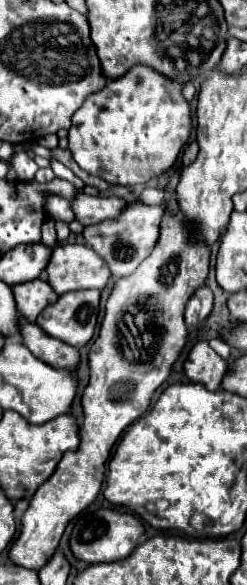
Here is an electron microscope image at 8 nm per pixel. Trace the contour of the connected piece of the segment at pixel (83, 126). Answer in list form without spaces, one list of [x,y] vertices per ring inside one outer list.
[[[136,64],[124,76],[108,80],[108,84],[100,92],[94,92],[84,100],[80,110],[76,110],[76,114],[72,116],[68,140],[72,158],[78,162],[82,170],[90,172],[92,176],[100,176],[110,184],[132,186],[146,184],[148,180],[158,178],[160,174],[170,170],[178,160],[180,152],[184,150],[184,146],[188,144],[190,134],[192,134],[190,104],[182,96],[180,86],[144,64]]]

